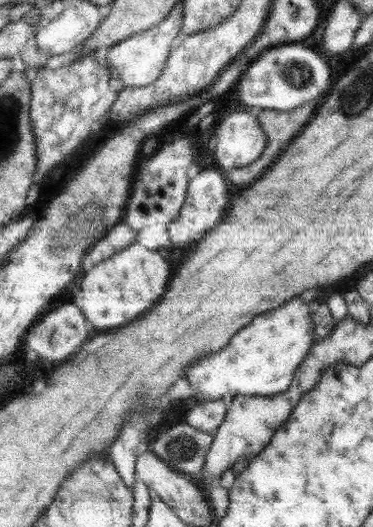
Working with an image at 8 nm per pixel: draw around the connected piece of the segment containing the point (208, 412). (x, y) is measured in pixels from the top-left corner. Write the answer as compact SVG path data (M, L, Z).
M220 399L197 402L186 414L185 423L214 437L228 408Z

